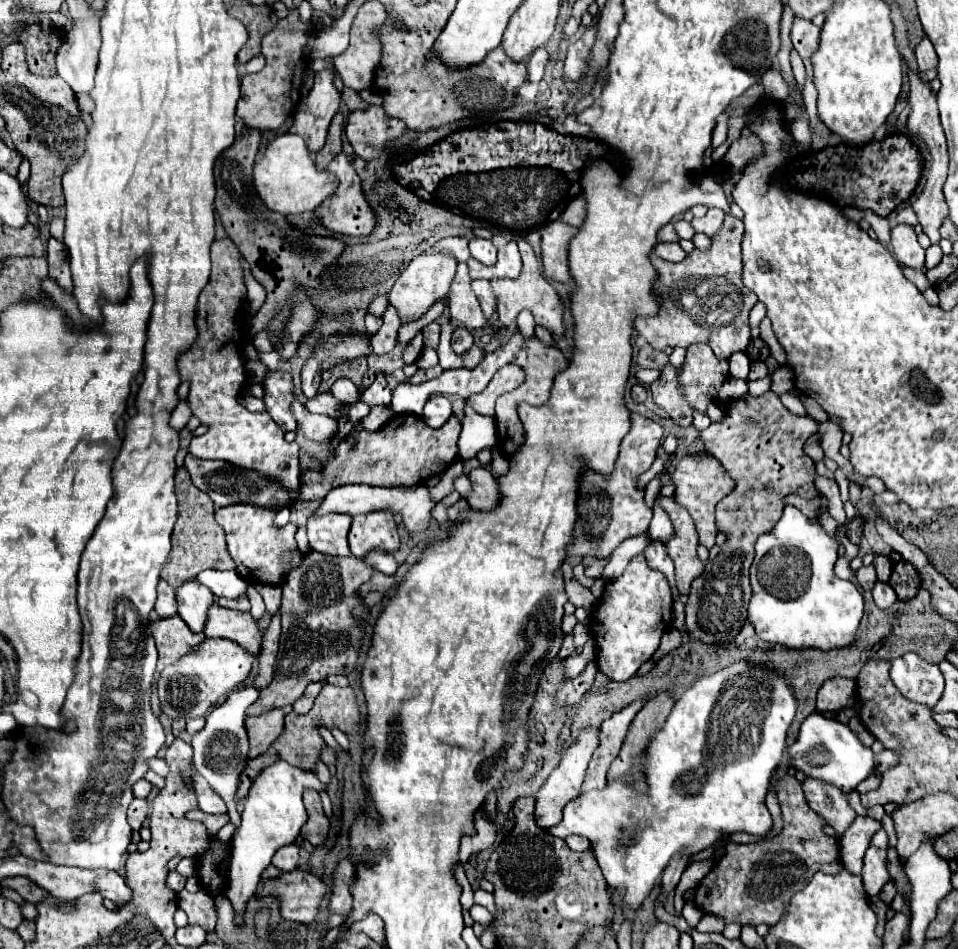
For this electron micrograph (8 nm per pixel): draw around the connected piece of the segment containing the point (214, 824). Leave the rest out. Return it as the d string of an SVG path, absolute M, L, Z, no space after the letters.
M195 810L195 814L191 814L189 818L201 820L201 822L209 828L209 832L211 832L213 838L215 838L217 830L229 822L229 816L227 816L227 814L205 814L205 812L201 812L201 810Z

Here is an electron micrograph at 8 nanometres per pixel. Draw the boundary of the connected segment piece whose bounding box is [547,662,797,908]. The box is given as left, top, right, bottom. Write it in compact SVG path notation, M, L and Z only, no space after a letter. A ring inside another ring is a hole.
M737 662L737 664L731 664L731 666L725 668L725 670L719 670L719 672L711 674L711 676L703 676L703 678L699 678L699 680L677 700L677 704L673 706L673 710L671 710L671 714L669 714L665 726L655 734L655 738L651 740L651 744L649 744L645 756L637 760L637 764L645 768L647 784L649 784L649 794L645 796L645 794L633 790L633 788L629 786L629 778L611 782L611 784L605 786L605 790L601 790L601 792L583 794L583 796L571 800L571 802L565 806L563 822L557 824L555 828L549 828L547 832L549 832L551 836L555 836L555 838L567 838L567 836L571 836L571 834L581 834L581 836L593 840L593 844L595 844L595 854L597 854L597 862L599 862L599 868L603 870L603 876L605 876L607 884L613 886L615 890L621 890L621 892L623 892L623 904L621 904L621 906L623 906L623 908L637 908L637 906L641 906L641 902L647 898L647 894L651 892L651 888L659 882L659 878L661 878L665 866L669 864L669 860L671 860L671 856L673 856L675 852L685 850L685 852L689 852L689 854L697 854L697 852L701 852L701 850L713 846L713 844L721 838L721 830L727 832L727 834L735 834L735 832L739 832L739 830L745 830L745 832L749 832L749 834L767 834L767 832L771 830L773 820L771 820L771 814L769 814L767 806L763 804L763 800L765 800L767 786L769 786L769 780L771 780L771 776L773 776L773 770L775 770L775 766L779 764L779 760L781 760L781 756L783 756L787 728L789 728L789 724L791 724L793 716L795 716L795 710L797 710L797 702L795 702L795 698L793 698L791 686L787 686L787 680L785 680L783 676L775 674L773 670L761 670L759 666L751 666L749 662ZM751 726L755 726L755 728L759 730L759 738L747 738L747 730L749 730ZM619 842L625 844L625 848L619 848L619 846L617 846Z

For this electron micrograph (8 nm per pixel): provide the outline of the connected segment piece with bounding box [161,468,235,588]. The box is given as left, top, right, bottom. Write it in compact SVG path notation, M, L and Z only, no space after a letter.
M177 468L175 472L175 496L177 496L177 522L171 534L173 550L167 558L167 564L161 568L161 578L167 580L173 588L181 586L181 582L197 578L201 570L231 570L235 564L225 546L223 528L215 522L215 508L207 494L197 490L185 468Z

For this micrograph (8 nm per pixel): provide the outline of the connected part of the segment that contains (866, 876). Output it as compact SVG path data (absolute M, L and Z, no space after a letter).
M869 846L865 856L863 856L863 886L865 892L873 898L879 894L883 884L889 882L889 872L887 872L887 850Z

